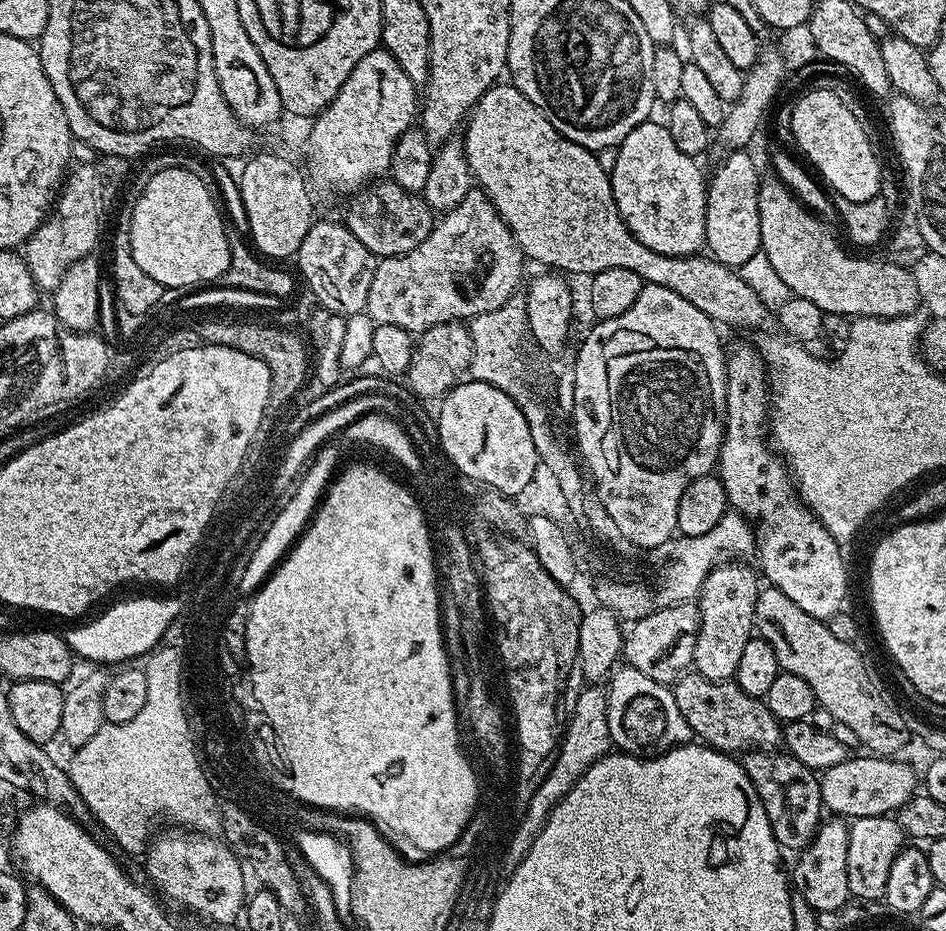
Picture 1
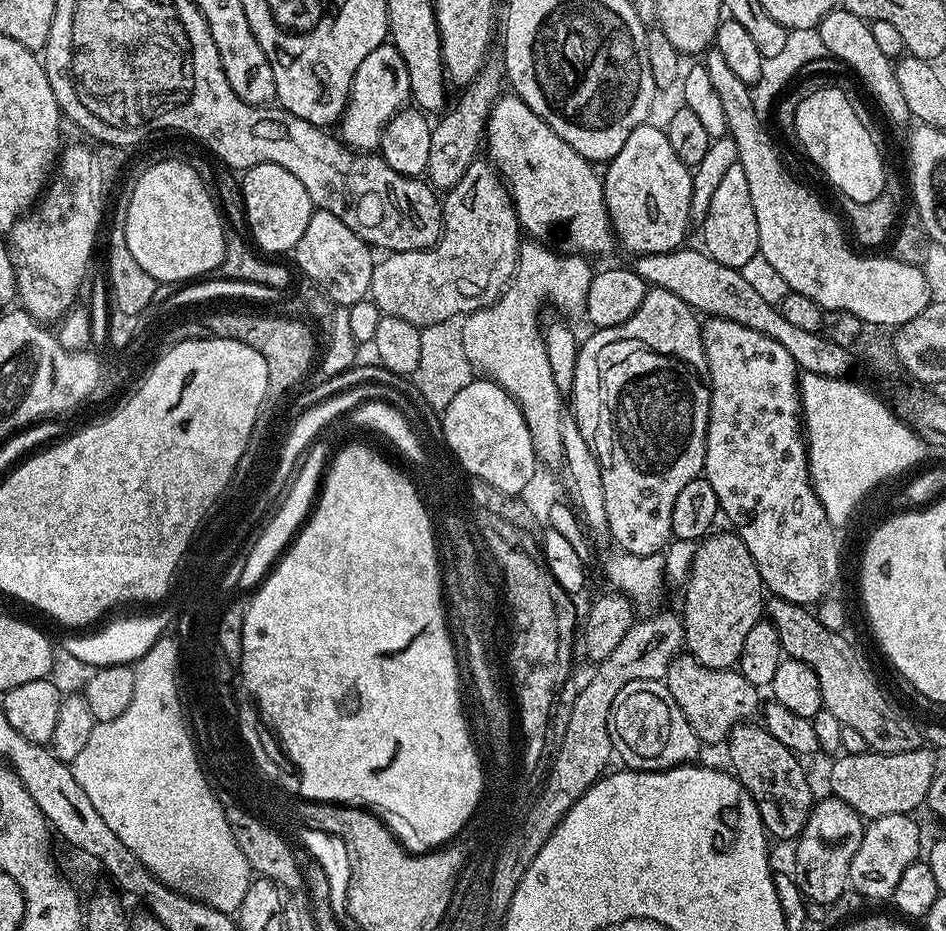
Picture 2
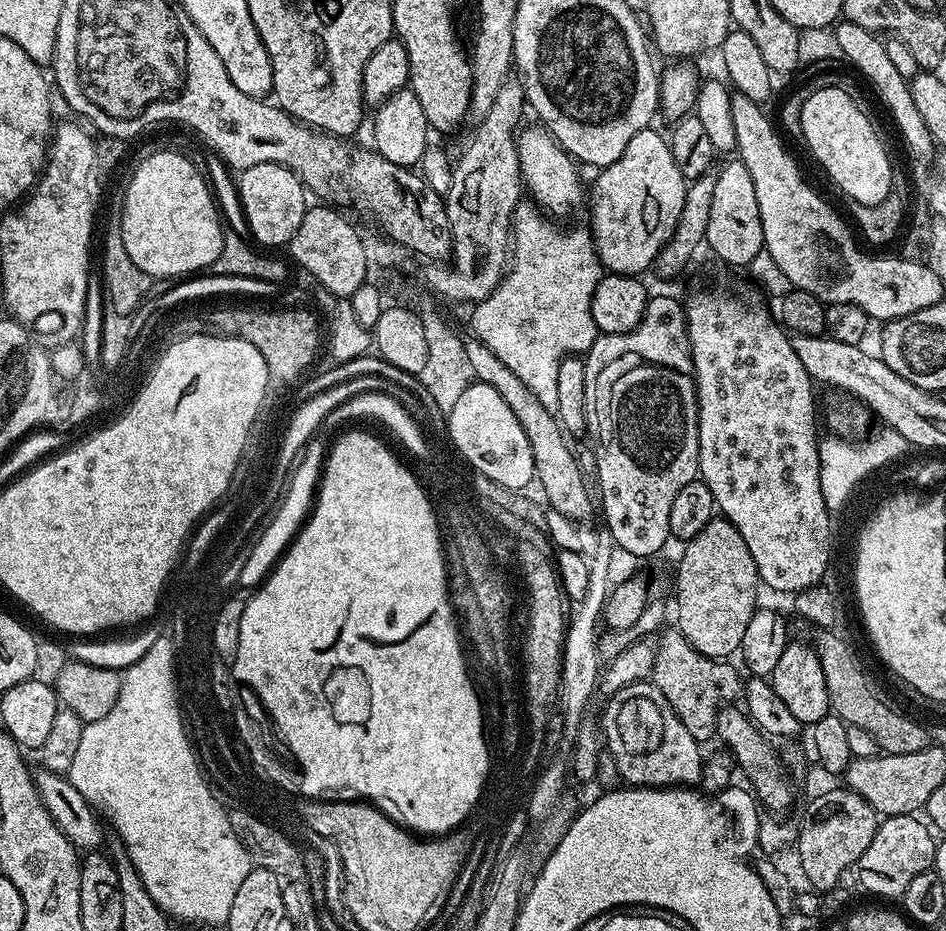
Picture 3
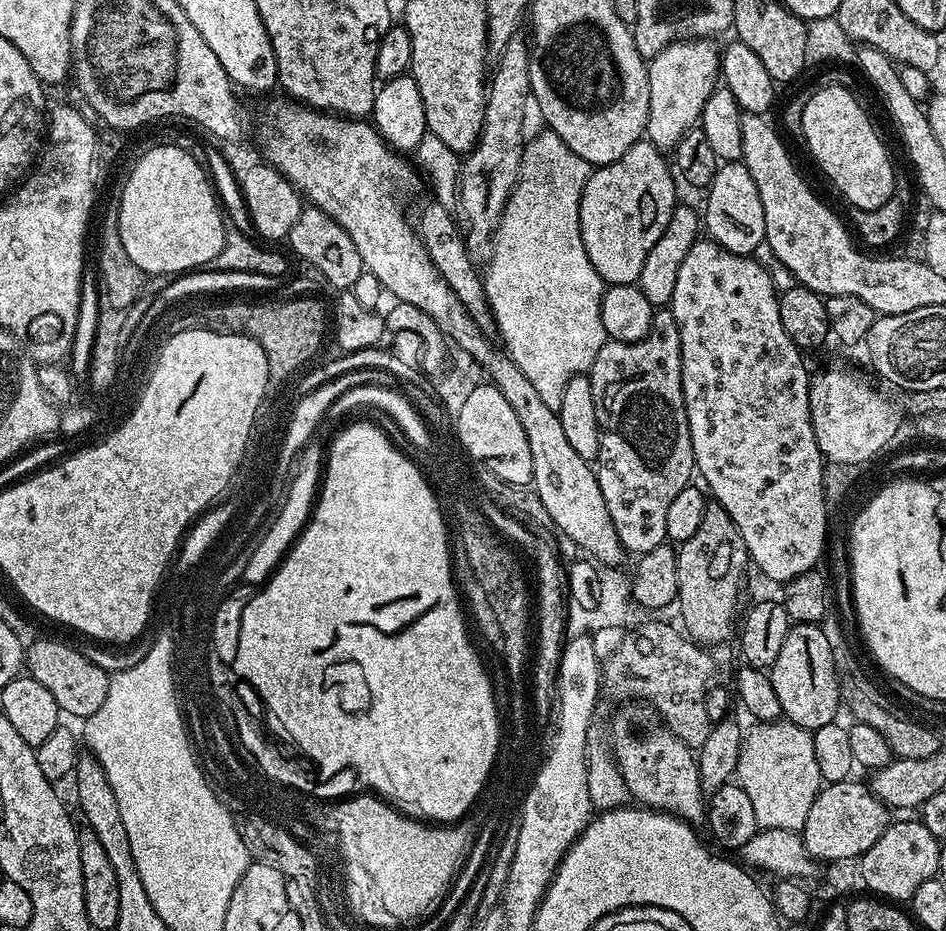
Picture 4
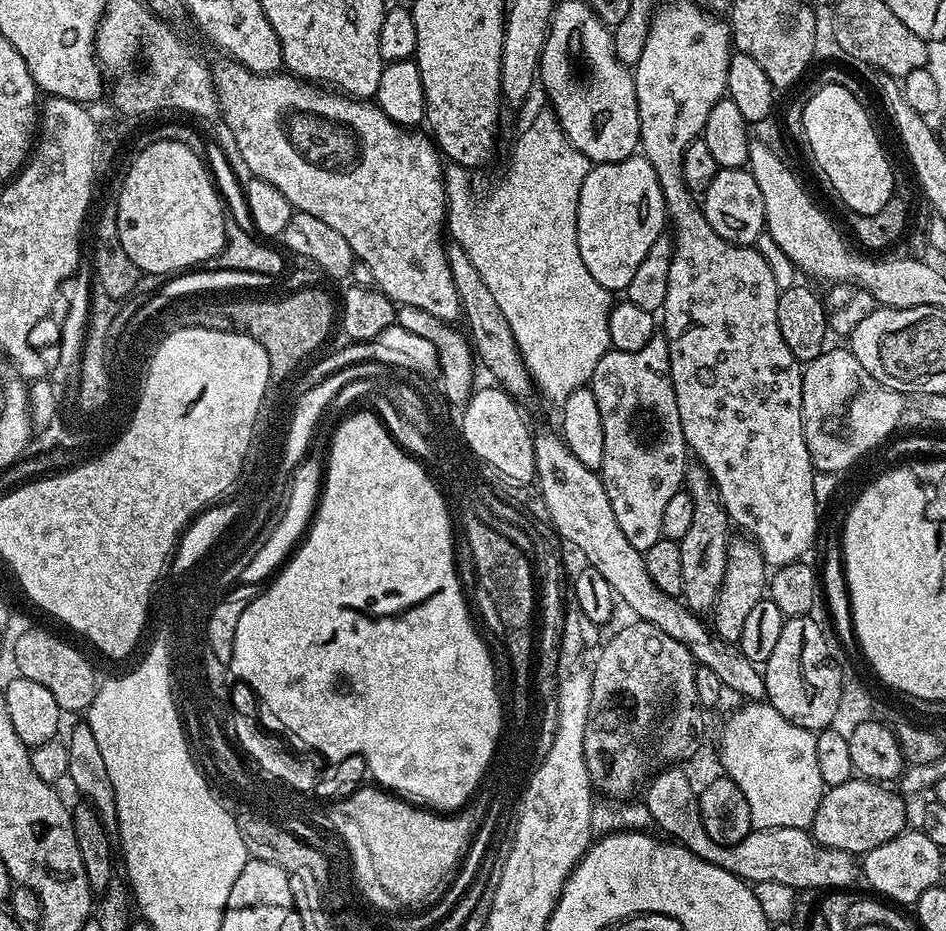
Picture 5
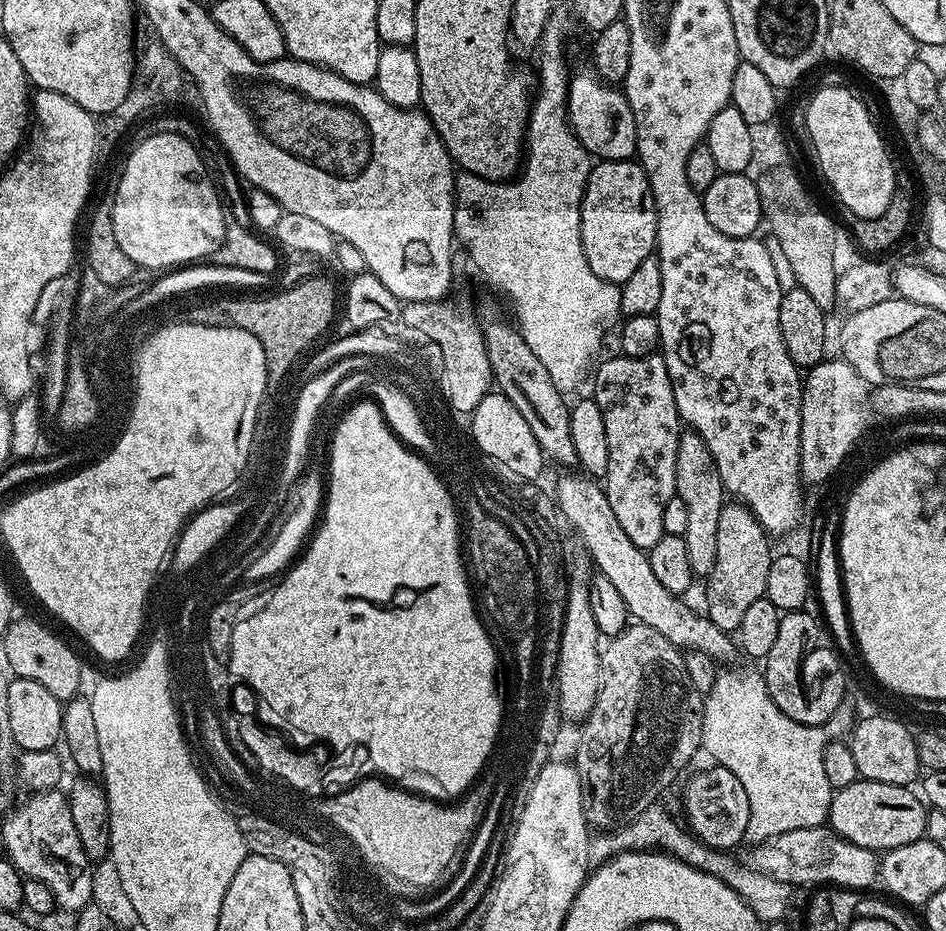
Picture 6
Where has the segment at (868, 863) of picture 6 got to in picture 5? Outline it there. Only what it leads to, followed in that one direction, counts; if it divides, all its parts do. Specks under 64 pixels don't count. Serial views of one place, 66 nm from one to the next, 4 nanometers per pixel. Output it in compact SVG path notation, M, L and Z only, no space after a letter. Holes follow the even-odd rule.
M668 766L662 773L659 772L647 783L645 787L646 796L644 803L650 810L651 818L655 827L664 830L663 835L679 842L685 848L689 848L698 858L734 874L740 880L746 880L753 885L762 882L782 882L782 886L790 886L797 890L801 888L814 888L817 890L844 890L858 880L858 860L851 852L834 850L825 844L819 844L812 837L811 831L803 828L758 828L748 833L746 838L742 838L734 845L716 844L710 834L706 834L706 826L702 826L702 814L700 813L700 801L692 792L692 784L688 781L688 776L683 772L683 767Z

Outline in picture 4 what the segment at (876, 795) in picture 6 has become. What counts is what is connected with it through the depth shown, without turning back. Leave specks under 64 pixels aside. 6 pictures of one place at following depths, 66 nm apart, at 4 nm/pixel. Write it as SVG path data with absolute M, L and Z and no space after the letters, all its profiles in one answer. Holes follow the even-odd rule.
M849 778L842 782L824 784L818 795L814 798L814 806L810 806L810 814L806 814L806 822L802 829L804 848L808 855L817 862L823 860L852 860L863 856L878 838L882 838L884 831L890 823L890 808L872 792L867 783L859 784L856 778Z

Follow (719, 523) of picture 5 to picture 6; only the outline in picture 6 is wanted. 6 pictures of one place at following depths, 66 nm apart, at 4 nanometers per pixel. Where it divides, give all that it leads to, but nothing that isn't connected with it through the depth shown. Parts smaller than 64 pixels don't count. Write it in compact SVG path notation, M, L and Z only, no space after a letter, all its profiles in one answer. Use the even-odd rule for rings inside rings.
M688 430L681 435L678 446L678 458L676 459L676 495L682 498L682 503L686 505L687 525L684 541L686 542L686 554L690 557L693 577L707 578L715 566L715 555L717 553L718 539L718 518L722 514L726 503L726 493L724 483L718 474L718 470L712 465L712 455L710 450L706 450L706 442L698 433Z

